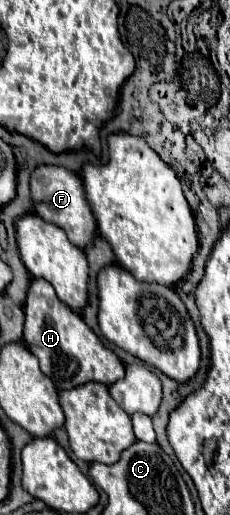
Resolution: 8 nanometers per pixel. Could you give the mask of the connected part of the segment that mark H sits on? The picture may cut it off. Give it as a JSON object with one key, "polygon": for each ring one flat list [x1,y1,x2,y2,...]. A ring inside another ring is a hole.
{"polygon":[[32,279,24,313,24,341,38,357,42,373,48,375,60,391,84,385,88,381,112,385,124,377,124,363,100,341,100,337,84,323,78,313,68,309,58,299,54,287,48,281]]}

